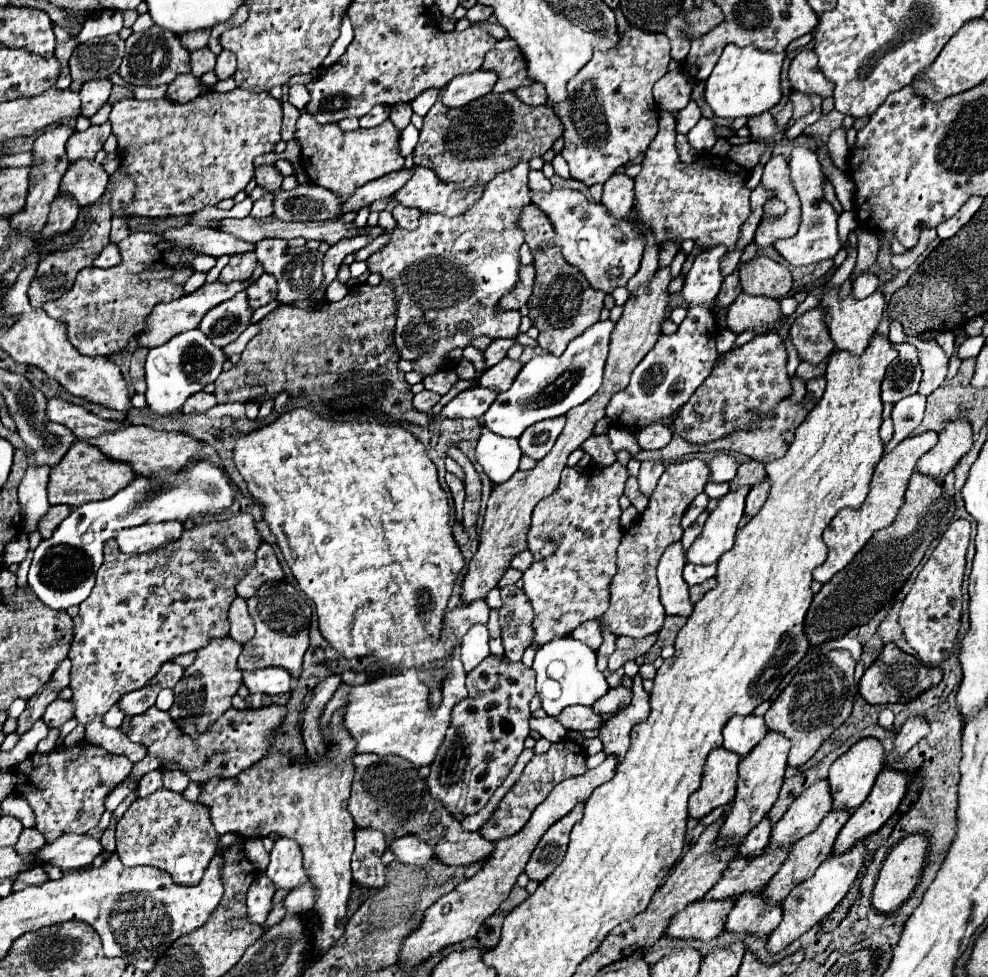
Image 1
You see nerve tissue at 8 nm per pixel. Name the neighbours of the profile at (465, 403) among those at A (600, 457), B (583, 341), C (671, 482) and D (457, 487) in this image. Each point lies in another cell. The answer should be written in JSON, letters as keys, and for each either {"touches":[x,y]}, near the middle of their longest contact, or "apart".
{"A":"apart","B":{"touches":[489,406]},"C":"apart","D":"apart"}

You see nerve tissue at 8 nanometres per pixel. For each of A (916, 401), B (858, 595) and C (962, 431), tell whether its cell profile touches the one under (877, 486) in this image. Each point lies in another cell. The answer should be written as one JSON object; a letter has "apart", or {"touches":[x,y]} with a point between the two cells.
{"A":{"touches":[896,445]},"B":{"touches":[876,531]},"C":{"touches":[927,452]}}

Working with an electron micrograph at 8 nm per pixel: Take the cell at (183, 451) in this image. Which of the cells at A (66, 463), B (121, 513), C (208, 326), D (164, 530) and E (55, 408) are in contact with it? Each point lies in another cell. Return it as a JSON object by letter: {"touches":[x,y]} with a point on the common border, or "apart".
{"A":{"touches":[111,458]},"B":{"touches":[167,469]},"C":"apart","D":"apart","E":{"touches":[105,432]}}

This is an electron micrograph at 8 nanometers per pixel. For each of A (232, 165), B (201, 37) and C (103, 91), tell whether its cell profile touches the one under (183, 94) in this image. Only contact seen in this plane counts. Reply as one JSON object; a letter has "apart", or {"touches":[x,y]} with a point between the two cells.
{"A":{"touches":[181,103]},"B":"apart","C":"apart"}

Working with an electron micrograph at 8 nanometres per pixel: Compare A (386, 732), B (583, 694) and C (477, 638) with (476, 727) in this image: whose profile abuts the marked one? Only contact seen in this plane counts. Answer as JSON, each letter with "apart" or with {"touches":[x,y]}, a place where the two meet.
{"A":{"touches":[450,719]},"B":{"touches":[534,679]},"C":{"touches":[479,663]}}

